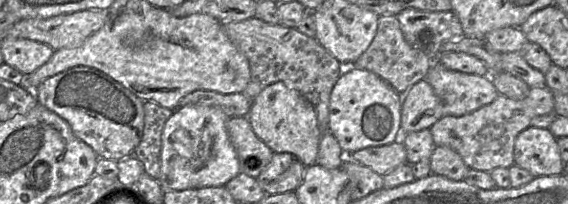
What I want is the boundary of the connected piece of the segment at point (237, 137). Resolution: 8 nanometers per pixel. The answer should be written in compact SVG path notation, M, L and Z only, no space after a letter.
M247 116L230 117L226 129L237 152L240 173L257 179L274 152L256 135Z

